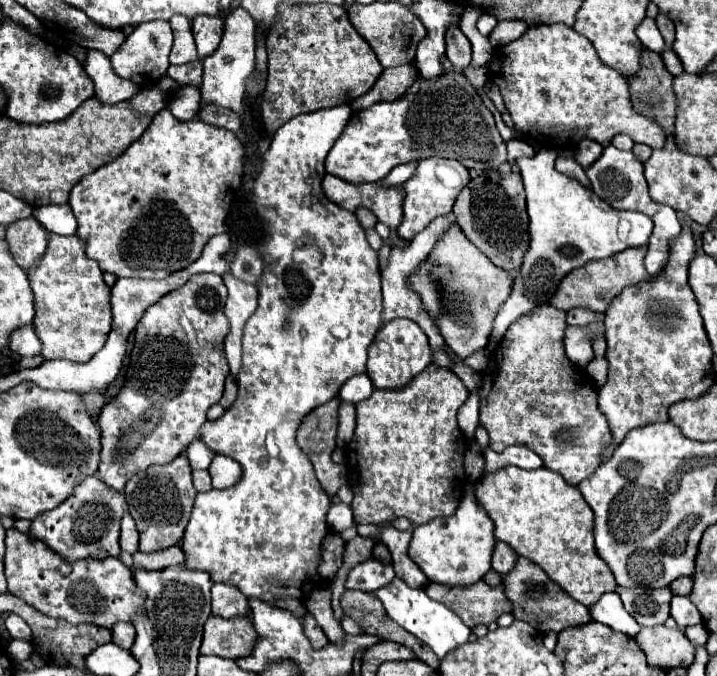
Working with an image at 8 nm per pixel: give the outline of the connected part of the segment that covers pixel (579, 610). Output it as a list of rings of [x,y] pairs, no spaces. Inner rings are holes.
[[[518,558],[516,560],[516,566],[514,570],[510,570],[504,580],[502,580],[502,586],[504,586],[504,594],[510,598],[512,602],[512,616],[516,620],[524,620],[532,626],[536,626],[536,630],[540,632],[548,632],[548,630],[564,630],[564,628],[570,628],[570,626],[580,626],[580,624],[586,624],[590,622],[590,612],[584,604],[576,602],[574,598],[570,598],[556,582],[552,582],[546,572],[530,562],[528,558]]]

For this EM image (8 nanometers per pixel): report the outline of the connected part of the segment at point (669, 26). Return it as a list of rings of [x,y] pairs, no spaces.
[[[658,14],[658,16],[656,16],[656,24],[658,24],[660,34],[666,38],[668,46],[672,46],[672,42],[674,42],[674,24],[672,24],[672,20],[666,18],[664,14]]]

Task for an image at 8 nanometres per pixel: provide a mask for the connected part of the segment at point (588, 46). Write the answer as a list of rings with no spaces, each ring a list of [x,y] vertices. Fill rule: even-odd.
[[[532,26],[518,40],[496,48],[488,70],[492,82],[500,88],[516,130],[544,144],[544,148],[562,146],[570,150],[582,138],[592,138],[606,146],[616,134],[626,134],[650,148],[666,144],[664,128],[634,110],[628,80],[604,66],[592,42],[570,26]]]

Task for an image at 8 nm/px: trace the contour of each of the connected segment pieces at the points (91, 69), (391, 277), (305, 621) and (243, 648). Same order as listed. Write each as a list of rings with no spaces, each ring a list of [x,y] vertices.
[[[88,50],[86,60],[84,60],[84,70],[92,78],[92,82],[96,86],[96,98],[100,102],[116,104],[116,102],[128,100],[140,92],[140,86],[136,86],[134,82],[128,82],[126,78],[120,78],[112,70],[108,56],[104,52]]]
[[[448,214],[448,216],[440,216],[436,218],[428,228],[424,228],[420,234],[416,234],[406,246],[392,246],[390,250],[390,256],[388,256],[388,262],[386,266],[382,266],[382,290],[384,290],[384,310],[382,310],[382,324],[390,322],[392,318],[409,318],[411,320],[416,320],[420,324],[420,328],[426,332],[428,340],[430,340],[430,346],[432,350],[440,350],[444,348],[444,340],[434,324],[434,320],[426,314],[424,306],[422,306],[422,300],[420,296],[412,290],[410,286],[410,276],[420,268],[420,264],[426,260],[428,252],[432,250],[434,246],[434,240],[440,238],[440,234],[454,222],[454,216]]]
[[[306,614],[306,618],[302,618],[302,626],[304,626],[304,634],[310,640],[314,650],[322,650],[328,644],[326,634],[322,632],[322,628],[316,624],[316,620],[310,614]]]
[[[210,616],[204,624],[204,640],[200,654],[214,654],[232,660],[248,656],[256,638],[252,630],[254,628],[248,618],[224,620],[218,616]]]

